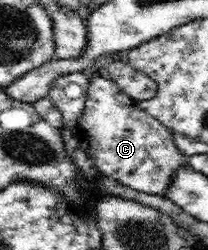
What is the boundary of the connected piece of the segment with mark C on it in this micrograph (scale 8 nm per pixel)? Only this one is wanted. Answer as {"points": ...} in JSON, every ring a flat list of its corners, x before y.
{"points":[[104,73,90,79,82,116,72,130,101,175,142,193,166,197,175,170,188,165,188,157,176,148,171,130,142,110]]}

